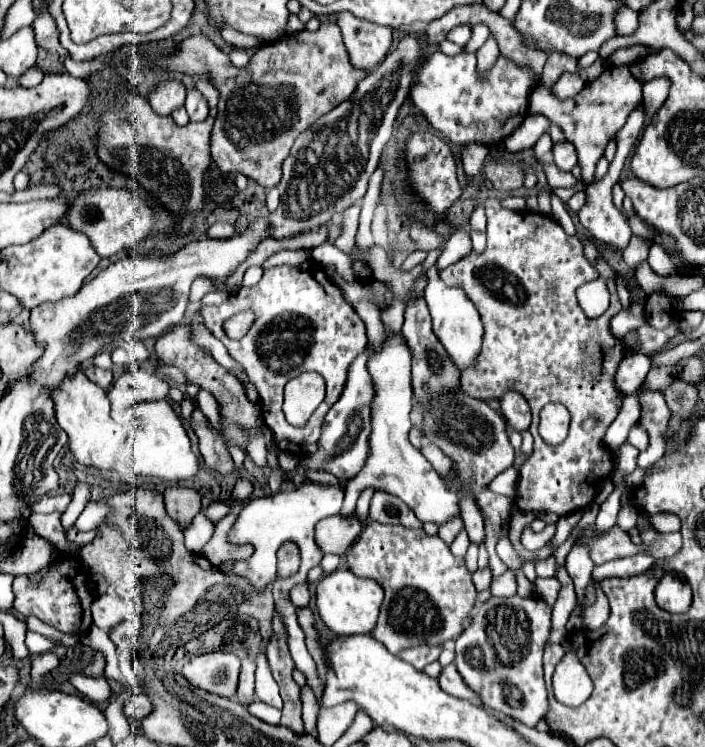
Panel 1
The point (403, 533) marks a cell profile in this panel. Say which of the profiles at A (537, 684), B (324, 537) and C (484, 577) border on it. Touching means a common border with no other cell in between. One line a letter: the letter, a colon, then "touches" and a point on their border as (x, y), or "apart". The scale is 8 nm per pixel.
A: touches (465, 624)
B: touches (354, 540)
C: touches (473, 583)

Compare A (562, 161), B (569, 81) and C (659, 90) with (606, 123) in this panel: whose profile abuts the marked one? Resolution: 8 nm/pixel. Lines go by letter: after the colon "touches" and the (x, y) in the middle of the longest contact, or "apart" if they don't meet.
A: touches (574, 147)
B: touches (566, 99)
C: touches (641, 91)

